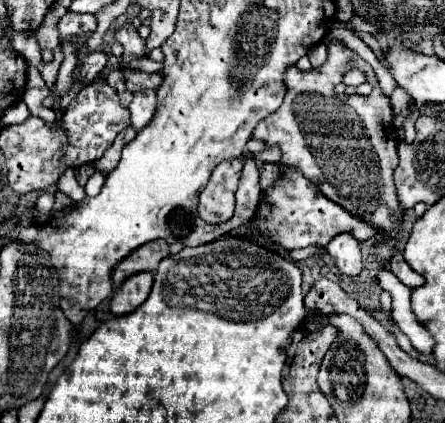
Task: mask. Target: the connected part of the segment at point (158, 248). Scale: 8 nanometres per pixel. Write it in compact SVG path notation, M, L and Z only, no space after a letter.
M156 239L152 243L144 243L142 247L134 249L128 257L124 257L112 269L112 283L118 287L126 277L140 273L140 271L156 271L160 259L168 257L168 243L164 239Z

